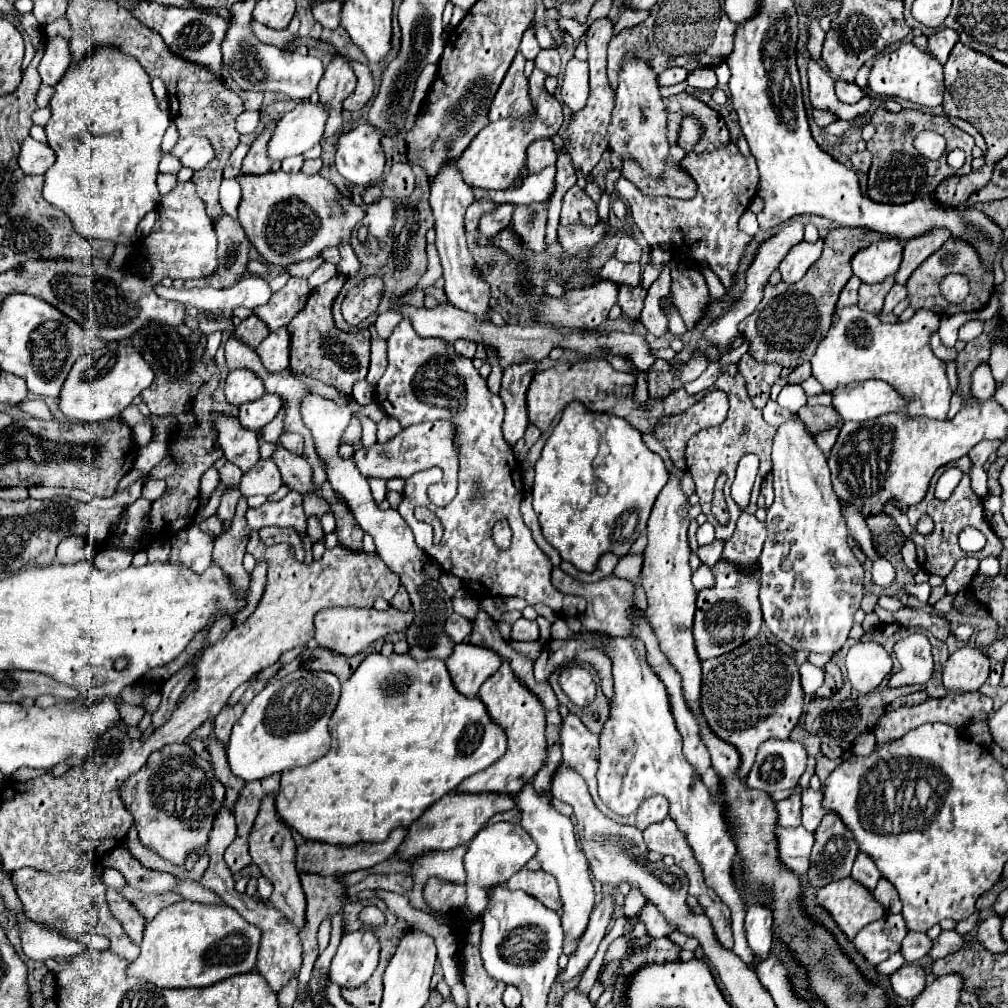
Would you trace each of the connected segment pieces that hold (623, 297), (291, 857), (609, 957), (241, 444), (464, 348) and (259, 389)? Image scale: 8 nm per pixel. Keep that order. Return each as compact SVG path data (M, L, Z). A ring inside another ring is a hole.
M620 286L620 296L618 296L618 306L622 306L622 312L632 318L638 320L640 312L642 312L642 302L646 298L646 290L644 288L630 288L630 286Z
M272 796L264 798L260 814L250 832L250 856L260 866L262 874L274 884L270 902L288 918L288 922L292 922L298 930L302 930L306 926L306 896L296 872L296 844L290 836L290 828L280 820Z
M619 937L615 939L607 949L603 960L602 970L606 964L609 964L613 960L623 958L625 954L627 954L628 944L630 944L630 938Z
M210 414L210 420L226 460L234 462L242 472L252 470L260 460L258 432L244 428L240 420L230 414Z
M456 340L456 342L454 342L456 352L458 352L458 354L464 354L466 358L472 358L472 356L474 356L476 346L478 346L478 344L472 342L472 340Z
M236 368L226 376L224 394L230 404L240 406L264 396L264 382L252 370Z

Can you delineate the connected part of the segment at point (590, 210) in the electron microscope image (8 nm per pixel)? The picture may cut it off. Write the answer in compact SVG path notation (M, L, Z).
M572 186L564 196L560 226L580 224L580 226L590 228L590 226L596 226L598 222L600 218L598 218L594 200L580 186Z

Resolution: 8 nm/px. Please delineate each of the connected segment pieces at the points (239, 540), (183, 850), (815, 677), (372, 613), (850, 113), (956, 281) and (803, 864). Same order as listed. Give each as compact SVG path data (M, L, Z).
M241 496L235 510L232 528L226 534L220 534L214 540L214 560L220 564L220 568L236 582L236 586L248 586L250 574L242 565L242 556L246 552L246 542L250 542L250 530L244 522L244 516L248 509L247 497Z
M168 744L152 752L144 768L136 772L132 778L128 778L128 782L124 782L120 796L124 798L126 808L134 816L134 826L138 830L140 842L152 852L156 852L160 858L176 866L184 866L190 852L208 844L208 836L214 826L216 814L220 812L220 806L224 806L224 786L216 780L210 762L200 758L186 744Z
M810 662L800 666L800 676L802 676L802 688L806 694L814 694L824 684L824 670L818 666L812 666Z
M390 606L386 612L378 612L374 608L368 608L368 610L364 608L328 608L316 614L316 620L314 620L316 636L314 638L320 646L326 646L340 654L360 654L378 638L408 630L412 620L414 620L414 610L402 612L394 606Z
M810 58L808 64L808 80L810 80L810 102L814 108L822 108L822 110L832 110L838 114L840 120L850 120L862 112L868 112L872 108L874 96L868 94L864 96L860 102L846 106L842 104L836 94L834 94L834 80L830 78L830 74L826 70L822 70L822 66Z
M946 274L940 280L940 294L944 300L948 300L950 304L962 304L970 292L968 286L968 278L964 274Z
M798 826L792 830L776 828L776 836L780 846L780 860L788 864L788 868L792 868L796 874L806 876L810 866L810 850L814 844L814 834Z

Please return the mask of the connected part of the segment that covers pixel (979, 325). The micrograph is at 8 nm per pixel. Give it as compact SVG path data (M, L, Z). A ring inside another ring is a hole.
M971 320L965 323L958 332L959 340L968 342L978 337L984 329L984 322L980 320Z

